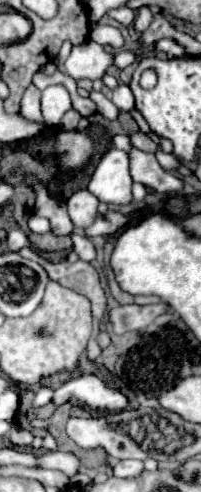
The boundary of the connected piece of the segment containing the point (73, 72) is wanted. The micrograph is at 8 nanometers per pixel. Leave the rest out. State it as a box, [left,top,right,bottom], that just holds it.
[63,40,115,80]

